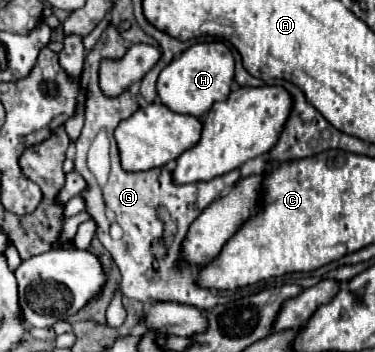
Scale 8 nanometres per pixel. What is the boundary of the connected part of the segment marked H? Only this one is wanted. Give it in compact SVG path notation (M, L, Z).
M221 41L211 43L195 43L187 51L181 53L179 59L171 61L157 79L157 95L163 105L167 105L175 113L185 113L193 117L203 117L215 101L227 99L231 93L235 61L229 47Z

